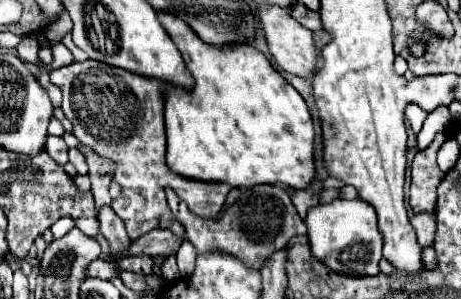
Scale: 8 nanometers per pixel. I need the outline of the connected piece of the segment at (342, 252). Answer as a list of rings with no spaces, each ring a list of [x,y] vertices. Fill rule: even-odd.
[[[335,199],[327,205],[315,205],[309,209],[305,225],[311,255],[315,255],[315,259],[321,259],[321,263],[331,271],[351,277],[379,273],[383,239],[377,229],[375,209],[369,203],[363,203],[361,199]]]

